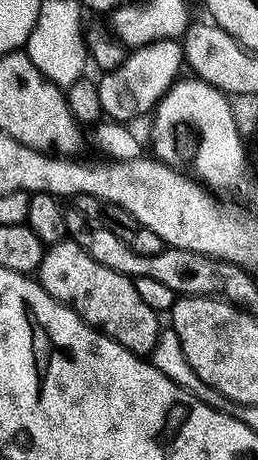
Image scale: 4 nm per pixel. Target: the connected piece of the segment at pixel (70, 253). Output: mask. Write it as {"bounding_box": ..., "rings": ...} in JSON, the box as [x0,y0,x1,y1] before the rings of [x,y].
{"bounding_box":[36,239,163,355],"rings":[[[69,239],[49,246],[36,274],[39,285],[62,305],[67,305],[88,324],[107,333],[113,341],[128,351],[139,355],[153,354],[158,336],[162,334],[163,322],[158,322],[160,313],[148,307],[134,286],[131,278],[120,271],[108,271],[104,263],[96,263],[84,247]]]}

